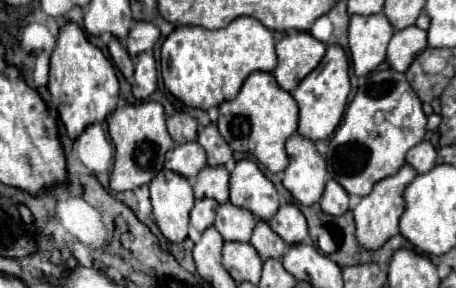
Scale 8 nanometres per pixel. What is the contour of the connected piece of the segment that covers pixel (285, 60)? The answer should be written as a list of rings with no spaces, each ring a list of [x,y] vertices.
[[[287,32],[275,46],[279,62],[273,76],[277,84],[287,92],[295,90],[299,82],[321,62],[325,50],[327,46],[315,40],[309,32]]]

